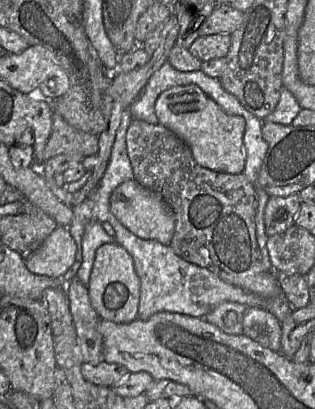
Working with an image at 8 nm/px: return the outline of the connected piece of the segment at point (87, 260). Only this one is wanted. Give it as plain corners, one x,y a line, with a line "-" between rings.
98,221
89,222
82,238
82,263
76,276
87,289
96,250
104,244
116,243
115,237
108,235
102,224

